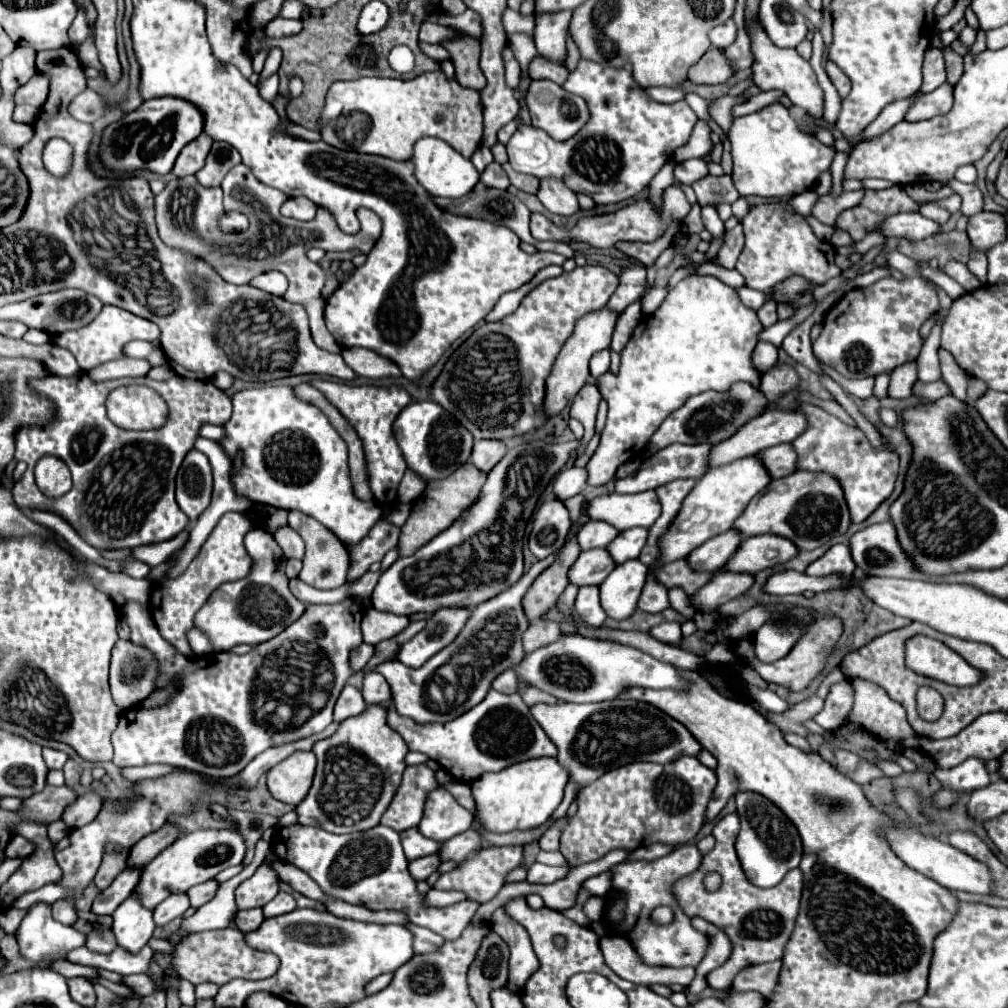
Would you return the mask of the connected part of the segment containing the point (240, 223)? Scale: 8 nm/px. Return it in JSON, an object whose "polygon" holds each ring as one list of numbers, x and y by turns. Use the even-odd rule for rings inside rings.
{"polygon":[[238,210,224,212,220,216,218,224,220,224,220,230,224,234,234,234,234,232,246,232,248,230,248,218,246,218,246,214,242,214]]}

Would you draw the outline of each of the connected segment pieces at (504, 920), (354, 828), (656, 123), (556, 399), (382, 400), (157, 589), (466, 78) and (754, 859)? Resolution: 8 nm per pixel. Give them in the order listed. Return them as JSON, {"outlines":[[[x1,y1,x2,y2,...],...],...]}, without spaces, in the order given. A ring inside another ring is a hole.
{"outlines":[[[496,910,492,916,492,930,502,936,502,940,510,948,509,975,507,988,513,992,520,992,526,984,526,978,538,970,538,958,532,950,530,938,520,924,514,924,504,910]],[[378,704,368,706,362,714,344,720,332,738,316,742,312,752,318,758,318,766,316,766,316,774,314,774,310,792,296,806,298,822,304,826,318,826,318,828,322,828,326,832,334,832,334,834,364,832,364,830,378,826,382,814,386,812,388,804,392,802,392,796,396,794,396,790,400,786,402,772,406,768,404,756,408,752,402,736,386,724,386,710]],[[582,58,582,70,574,70,564,88,586,100,590,120,566,142,552,140,538,128,524,126,518,118,518,130,508,142,508,158,514,170,536,178,558,178,576,194,588,194,596,204,618,204,642,192,654,174,672,158,674,150,684,146,696,124,696,114,682,100,660,104,646,98,644,88,634,82,630,66,602,66]],[[606,306,606,308,596,310,592,314,584,314,576,322,574,332,570,334,568,342,562,346,562,350,560,350,556,362,554,362,552,374,546,380,546,410,550,412,550,416,556,416,578,394,578,390,586,384,586,378,590,374,588,372,588,362,590,362,592,354,596,354,598,350,610,348,612,332,614,332,614,326,618,322,618,316,620,316,618,312,614,312]],[[316,380,312,384,322,394,326,394,326,398,352,422,358,436,362,438,368,472,370,472,370,488,374,492,374,498,380,504,394,504,398,500,398,484,406,472,406,462,394,440,392,422,400,414,400,410,410,402,410,396,406,394,406,390,396,386,353,386,347,383,326,382,326,380]],[[276,509,276,513,266,518,258,519,252,512,240,514,240,512,228,512,220,518,208,540,202,544,202,550,194,556,194,562,190,562,188,570,184,570,178,578,172,578,168,582,162,582,152,588,150,602,152,606,152,618,162,636,176,646,182,654,192,654,186,632,192,628,194,614,202,608,202,604,208,600,208,596,224,582,234,582,244,578,250,572,252,560,248,552,244,550,244,536,252,528,262,527,266,532,273,535,276,530,288,524,288,511]],[[462,36,456,42,446,42,444,48,450,52,454,68,456,68,456,76,458,82,466,88,484,88,486,86,486,78,478,66,480,60,480,42,470,38,470,36]],[[738,792,736,794,736,812,740,816,742,828,736,842,736,852,742,862,742,868,750,882,760,888,776,886,786,872,798,868,802,858,802,842,796,826,786,818,786,814,756,792]]]}

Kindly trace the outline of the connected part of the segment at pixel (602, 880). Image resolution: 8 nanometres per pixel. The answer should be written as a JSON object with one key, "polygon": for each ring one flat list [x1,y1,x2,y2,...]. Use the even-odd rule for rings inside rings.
{"polygon":[[602,872,602,874,594,876,594,878,588,878,584,882,584,888,590,890,594,896,604,898,608,894,608,890,610,890,610,872]]}

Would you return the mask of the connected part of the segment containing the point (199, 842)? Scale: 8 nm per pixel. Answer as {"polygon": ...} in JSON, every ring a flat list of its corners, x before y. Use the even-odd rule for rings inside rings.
{"polygon":[[222,828,222,830,196,830,180,836,172,846,160,852,148,866,144,866,144,874,136,892,142,896,142,904,146,908,158,906,170,894,186,892,188,888,202,884,206,880,216,878,218,872,236,866,244,860,246,844,238,830]]}

